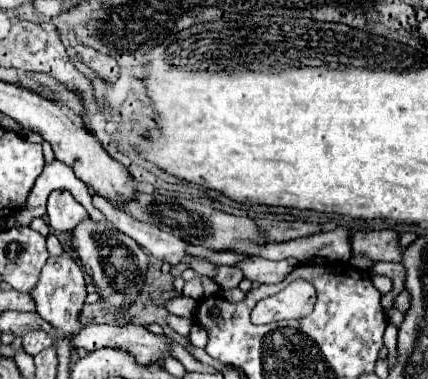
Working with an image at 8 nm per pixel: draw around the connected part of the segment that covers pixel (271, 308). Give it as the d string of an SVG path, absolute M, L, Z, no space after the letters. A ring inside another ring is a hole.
M298 279L284 290L259 301L250 318L254 324L269 324L290 318L308 316L316 304L316 290L305 280Z

